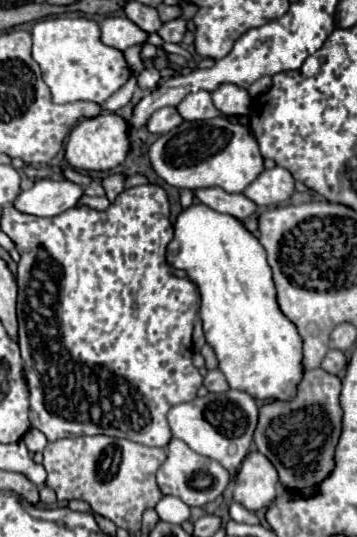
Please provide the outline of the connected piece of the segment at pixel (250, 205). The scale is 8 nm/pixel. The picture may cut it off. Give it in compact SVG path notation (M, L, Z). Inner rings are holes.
M201 188L195 190L195 196L199 202L207 204L209 208L221 214L235 216L239 220L245 220L257 212L257 204L249 200L245 194L229 194L221 188Z

